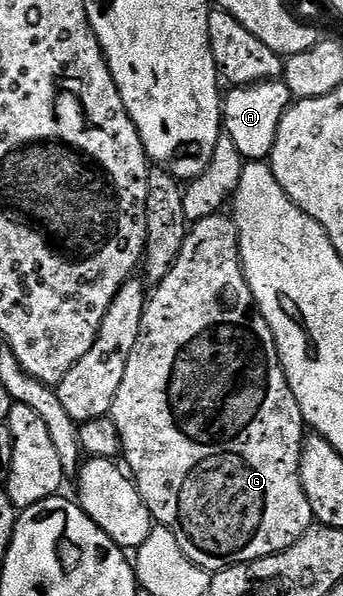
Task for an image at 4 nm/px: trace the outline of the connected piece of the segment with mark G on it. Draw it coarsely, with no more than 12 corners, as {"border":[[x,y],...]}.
{"border":[[228,214],[188,228],[113,398],[204,571],[315,520],[307,424]]}

